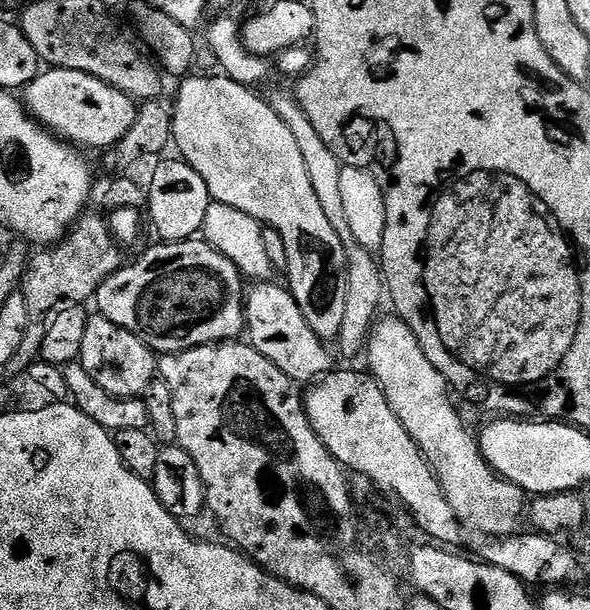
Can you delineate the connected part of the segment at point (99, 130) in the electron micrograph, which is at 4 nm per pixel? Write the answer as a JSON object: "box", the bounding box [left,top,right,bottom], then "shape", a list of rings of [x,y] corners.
{"box":[22,67,138,151],"shape":[[[55,67],[45,68],[29,85],[24,86],[22,104],[49,133],[84,151],[107,151],[122,140],[134,126],[138,108],[137,102],[122,95],[122,91],[102,83],[102,79],[94,79],[94,75]]]}

